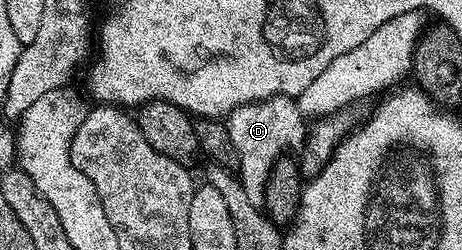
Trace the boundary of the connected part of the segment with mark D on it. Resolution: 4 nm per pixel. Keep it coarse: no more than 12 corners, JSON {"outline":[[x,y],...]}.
{"outline":[[294,97],[228,113],[237,176],[262,206],[273,163],[303,148]]}

